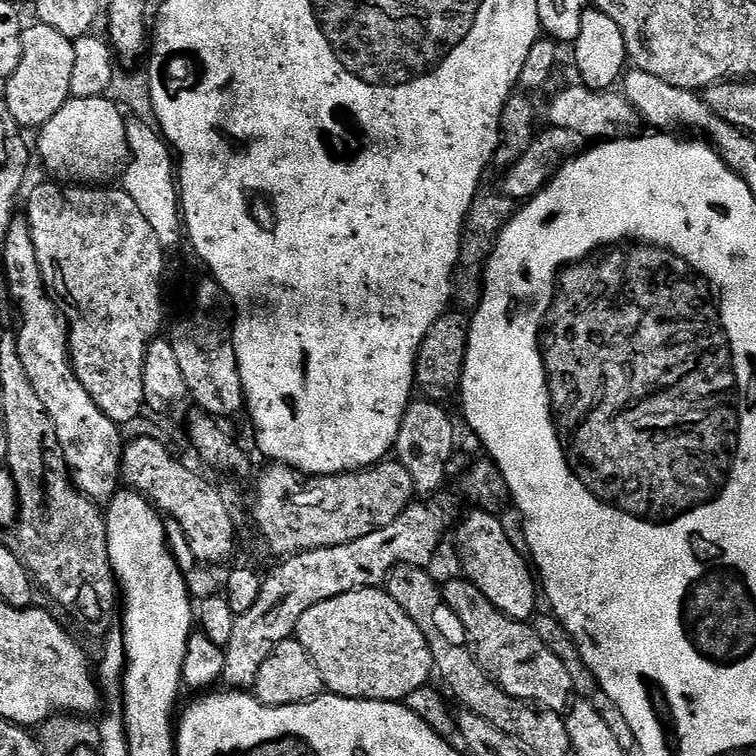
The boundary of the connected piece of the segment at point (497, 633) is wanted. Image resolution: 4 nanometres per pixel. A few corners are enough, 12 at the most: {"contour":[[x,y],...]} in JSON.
{"contour":[[467,578],[443,585],[472,654],[506,694],[563,713],[574,689],[531,623]]}

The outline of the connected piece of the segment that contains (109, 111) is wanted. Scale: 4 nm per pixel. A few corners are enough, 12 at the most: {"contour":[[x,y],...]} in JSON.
{"contour":[[70,98],[38,132],[40,160],[72,186],[104,186],[129,158],[126,116]]}

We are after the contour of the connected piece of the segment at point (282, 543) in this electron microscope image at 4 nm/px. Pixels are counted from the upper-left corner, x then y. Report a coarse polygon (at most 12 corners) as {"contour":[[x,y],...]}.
{"contour":[[395,458],[309,476],[275,462],[250,520],[276,558],[390,526],[414,500]]}

